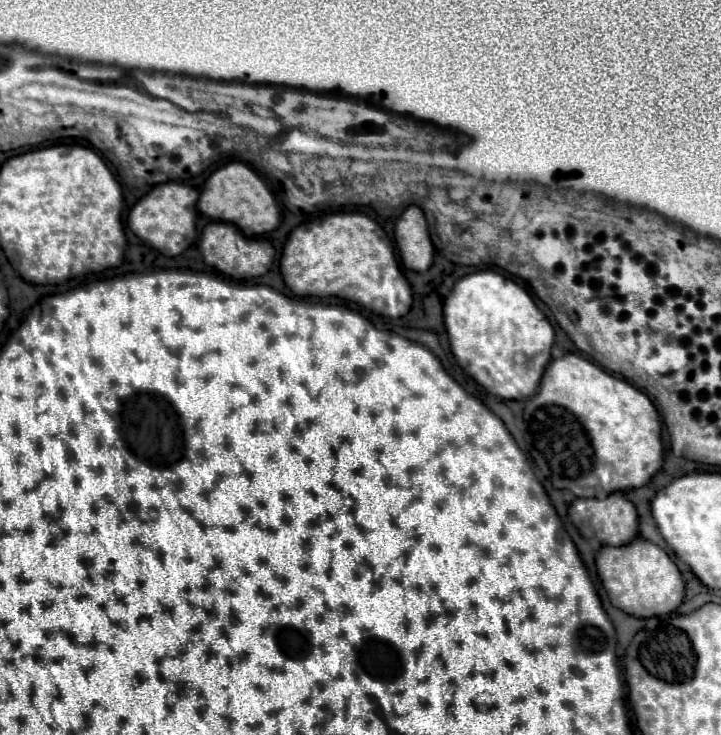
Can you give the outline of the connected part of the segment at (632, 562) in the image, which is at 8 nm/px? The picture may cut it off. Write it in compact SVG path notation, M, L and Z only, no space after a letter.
M635 539L621 547L601 547L597 553L597 573L611 603L633 617L655 617L675 611L685 595L685 581L669 555L647 539Z

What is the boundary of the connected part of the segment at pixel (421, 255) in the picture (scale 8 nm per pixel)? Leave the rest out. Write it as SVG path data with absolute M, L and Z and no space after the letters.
M407 207L397 219L395 241L401 261L407 269L423 273L433 263L433 243L429 237L427 221L419 207Z

